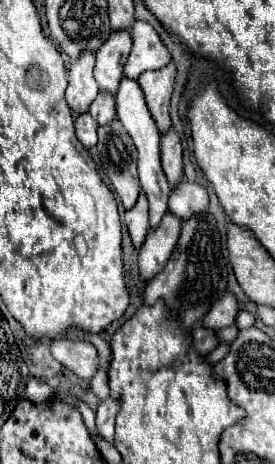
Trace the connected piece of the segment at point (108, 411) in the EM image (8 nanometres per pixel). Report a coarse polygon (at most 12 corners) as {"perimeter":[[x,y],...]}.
{"perimeter":[[111,398],[99,402],[97,432],[113,444],[115,402]]}

